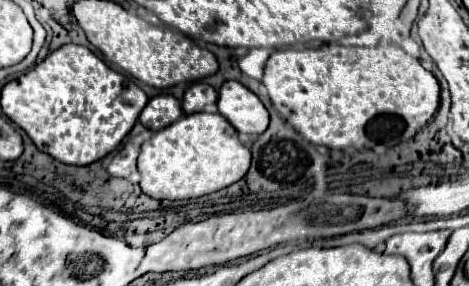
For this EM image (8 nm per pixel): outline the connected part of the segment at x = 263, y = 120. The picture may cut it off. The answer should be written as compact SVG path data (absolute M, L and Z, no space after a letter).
M225 81L219 89L219 113L239 133L263 133L269 125L269 113L255 93L239 81Z

